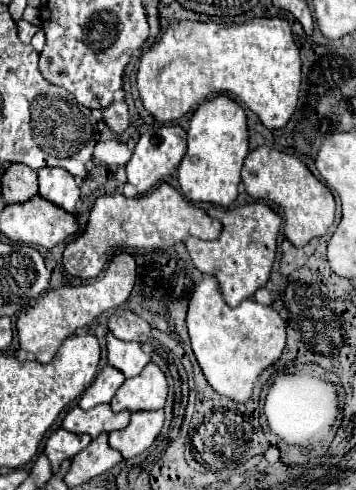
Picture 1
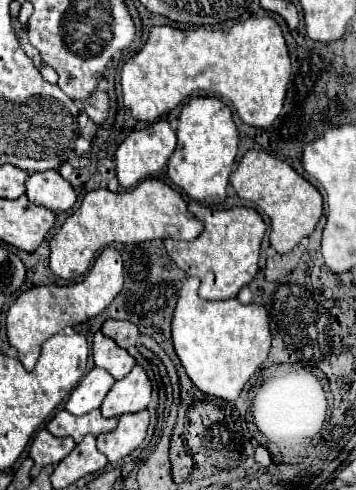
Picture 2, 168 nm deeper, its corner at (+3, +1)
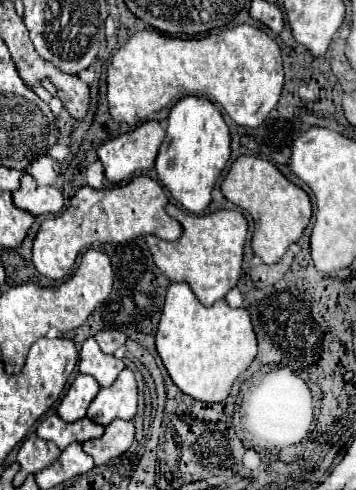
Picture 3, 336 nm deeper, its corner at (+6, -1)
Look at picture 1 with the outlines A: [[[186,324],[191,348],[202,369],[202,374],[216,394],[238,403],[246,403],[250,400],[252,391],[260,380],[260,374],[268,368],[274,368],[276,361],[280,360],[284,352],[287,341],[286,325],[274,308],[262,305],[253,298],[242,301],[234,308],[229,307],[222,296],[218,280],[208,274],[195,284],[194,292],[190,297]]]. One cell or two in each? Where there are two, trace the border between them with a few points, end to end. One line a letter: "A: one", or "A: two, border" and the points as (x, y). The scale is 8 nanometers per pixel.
A: one

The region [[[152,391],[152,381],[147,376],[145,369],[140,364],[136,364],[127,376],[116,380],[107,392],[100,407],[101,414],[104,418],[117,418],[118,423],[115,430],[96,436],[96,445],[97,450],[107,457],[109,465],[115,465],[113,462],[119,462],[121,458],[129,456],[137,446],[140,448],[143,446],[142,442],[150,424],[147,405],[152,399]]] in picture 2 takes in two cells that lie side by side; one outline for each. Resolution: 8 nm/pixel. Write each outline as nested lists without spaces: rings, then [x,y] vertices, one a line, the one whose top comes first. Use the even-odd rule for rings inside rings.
[[[136,364],[127,376],[111,386],[101,404],[101,414],[104,418],[119,419],[122,414],[141,412],[147,409],[152,391],[152,381],[145,369]]]
[[[147,409],[122,414],[115,430],[96,436],[97,450],[107,457],[109,465],[115,465],[113,462],[119,462],[121,458],[129,456],[137,446],[143,446],[142,442],[150,424],[149,416]]]

